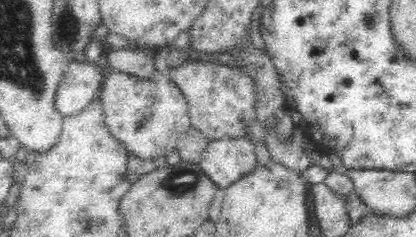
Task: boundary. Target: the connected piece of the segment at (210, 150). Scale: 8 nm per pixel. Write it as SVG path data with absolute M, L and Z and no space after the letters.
M246 133L213 138L202 151L198 163L214 184L223 189L257 165L255 144Z

